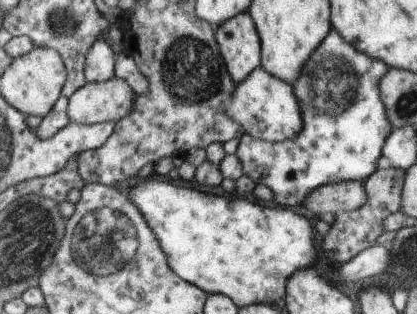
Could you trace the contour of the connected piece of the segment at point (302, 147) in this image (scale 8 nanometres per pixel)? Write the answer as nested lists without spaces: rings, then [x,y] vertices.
[[[332,29],[324,43],[309,57],[301,75],[292,85],[300,99],[301,113],[304,115],[302,131],[294,139],[276,143],[262,141],[249,134],[242,135],[235,154],[242,163],[243,175],[250,177],[256,184],[266,185],[274,193],[276,205],[287,208],[305,205],[309,193],[322,185],[347,181],[364,183],[377,171],[386,140],[393,133],[393,123],[390,122],[381,91],[381,81],[390,68],[382,61],[374,61],[366,53],[358,51],[352,42],[346,41],[336,29]]]

